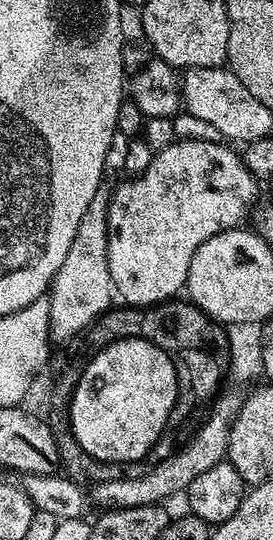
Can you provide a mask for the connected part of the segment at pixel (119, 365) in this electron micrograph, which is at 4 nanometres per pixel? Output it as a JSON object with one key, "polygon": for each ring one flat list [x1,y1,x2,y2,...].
{"polygon":[[140,338,115,343,111,374,95,390,95,402,83,419,72,421,71,430,77,443,101,462,139,462,151,445,168,429,167,421,179,398,179,381,173,360,161,348]]}

